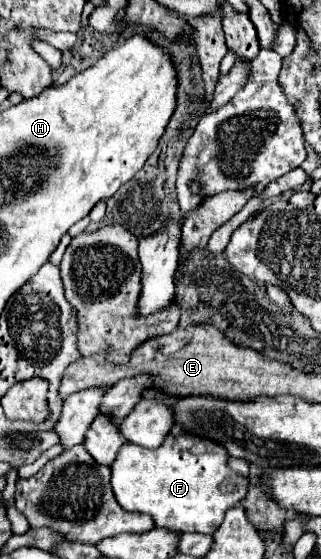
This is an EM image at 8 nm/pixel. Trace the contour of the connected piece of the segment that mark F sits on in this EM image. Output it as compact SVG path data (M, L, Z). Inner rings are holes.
M180 434L168 436L156 450L124 444L112 464L112 488L118 504L128 512L150 514L156 526L178 532L214 534L224 514L248 494L248 478L228 468L230 454L216 440Z

